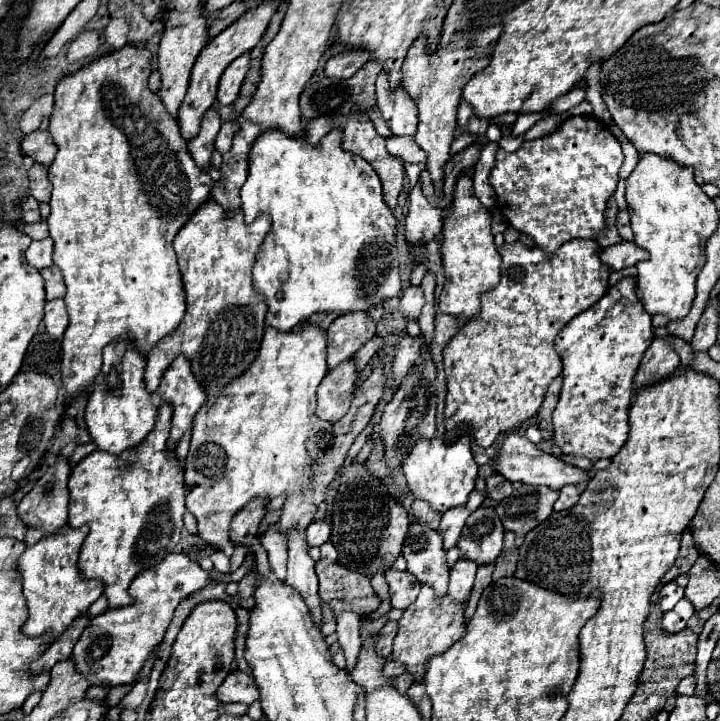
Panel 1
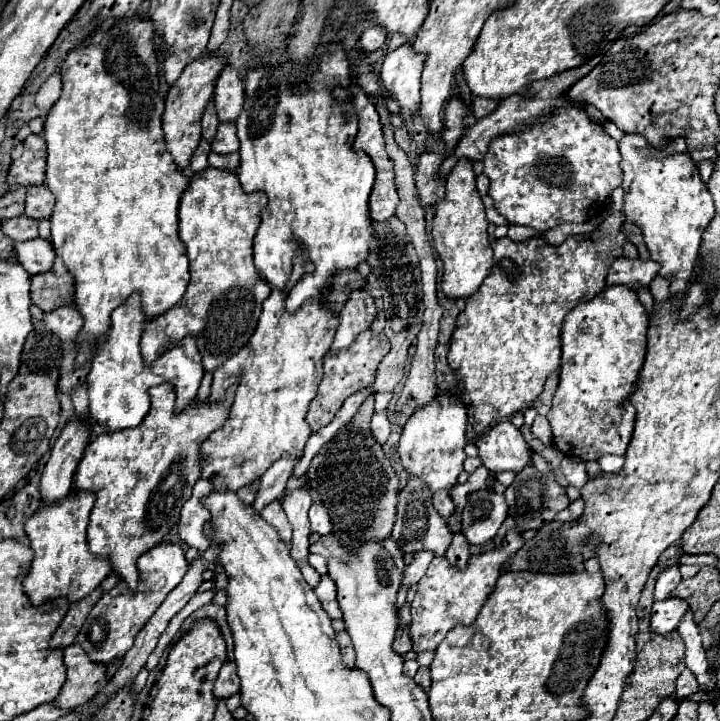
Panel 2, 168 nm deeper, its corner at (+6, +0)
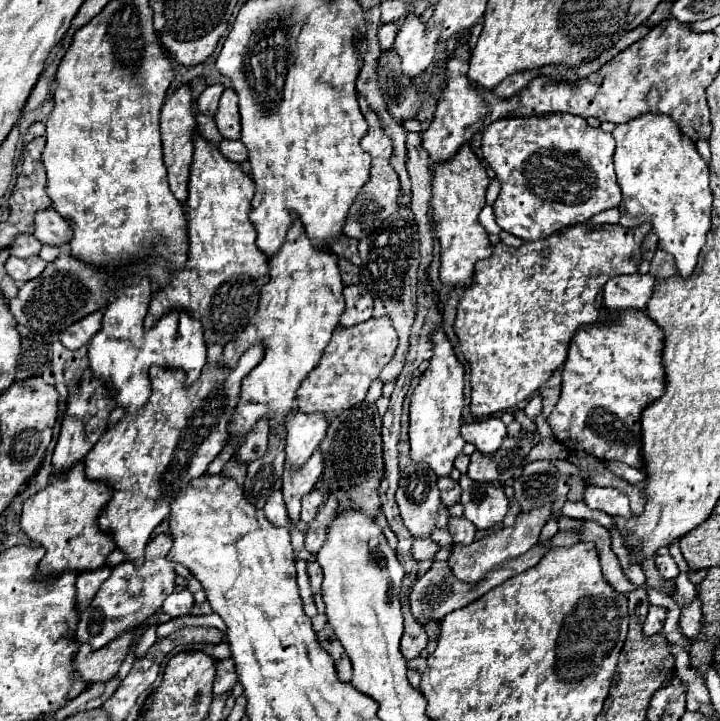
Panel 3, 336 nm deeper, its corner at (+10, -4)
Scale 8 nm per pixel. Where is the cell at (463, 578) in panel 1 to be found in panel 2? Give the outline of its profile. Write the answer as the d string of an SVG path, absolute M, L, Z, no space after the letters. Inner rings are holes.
M462 533L454 535L450 547L448 547L448 553L446 553L446 559L450 561L450 565L454 565L456 569L466 569L468 561L470 561L470 545L468 541L462 537Z

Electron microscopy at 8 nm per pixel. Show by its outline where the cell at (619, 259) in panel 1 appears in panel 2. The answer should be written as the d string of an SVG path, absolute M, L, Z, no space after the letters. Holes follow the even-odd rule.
M618 257L614 259L610 271L608 271L608 285L650 285L650 281L658 273L658 263L654 261L644 261L644 259L628 259L628 257Z

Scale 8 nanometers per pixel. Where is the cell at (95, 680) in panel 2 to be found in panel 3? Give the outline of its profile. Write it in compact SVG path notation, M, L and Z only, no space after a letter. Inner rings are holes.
M130 629L130 633L126 633L126 637L120 637L118 641L112 641L112 645L106 645L106 649L90 649L90 645L80 645L76 657L74 657L74 669L78 669L80 677L92 685L98 681L108 681L112 679L130 645L134 643L134 629Z

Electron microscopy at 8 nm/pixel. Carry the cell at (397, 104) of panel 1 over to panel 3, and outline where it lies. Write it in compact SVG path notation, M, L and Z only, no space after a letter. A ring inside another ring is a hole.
M410 13L394 41L394 49L402 59L404 75L416 79L424 71L428 71L436 57L436 45L438 45L438 25L428 27L420 19L420 15Z

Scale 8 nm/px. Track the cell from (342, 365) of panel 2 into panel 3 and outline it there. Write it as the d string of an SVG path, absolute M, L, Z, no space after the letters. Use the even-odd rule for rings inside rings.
M372 317L356 327L336 327L320 363L308 373L298 389L298 409L302 413L324 413L328 419L338 417L344 409L362 403L370 383L390 361L398 345L398 335L390 317Z

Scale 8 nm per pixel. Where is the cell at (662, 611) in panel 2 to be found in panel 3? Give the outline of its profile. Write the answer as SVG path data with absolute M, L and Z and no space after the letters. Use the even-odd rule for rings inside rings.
M650 607L648 617L644 621L644 635L654 635L660 633L664 627L664 619L666 619L666 609L664 607Z

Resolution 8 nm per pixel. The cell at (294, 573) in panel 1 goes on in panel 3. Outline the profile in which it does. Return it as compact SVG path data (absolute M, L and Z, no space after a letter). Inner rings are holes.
M314 451L314 457L310 457L310 461L306 461L306 465L298 469L298 473L284 473L282 493L292 525L300 521L300 499L316 485L318 477L322 475L322 465L324 465L322 453Z

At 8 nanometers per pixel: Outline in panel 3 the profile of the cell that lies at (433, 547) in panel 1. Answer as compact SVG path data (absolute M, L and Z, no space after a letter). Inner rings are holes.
M410 461L400 473L400 487L396 491L396 501L398 501L400 513L402 513L404 525L408 527L412 537L416 537L416 539L428 537L434 527L444 529L448 523L448 517L450 517L448 507L442 505L442 501L440 501L436 481L438 481L438 477L434 477L432 469L426 469L426 465L418 465L414 461Z

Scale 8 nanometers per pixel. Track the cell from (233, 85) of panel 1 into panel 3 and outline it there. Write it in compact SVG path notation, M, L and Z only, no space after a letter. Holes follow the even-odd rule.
M224 89L222 99L220 99L220 107L214 115L218 131L224 139L240 139L240 113L238 113L238 97L234 93L234 89Z

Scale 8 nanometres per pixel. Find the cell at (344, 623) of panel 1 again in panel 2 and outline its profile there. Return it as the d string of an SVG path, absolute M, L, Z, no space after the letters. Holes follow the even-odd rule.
M322 575L318 587L314 589L322 607L326 609L326 613L332 619L342 619L342 609L338 609L338 601L336 601L336 589L334 589L334 581L328 575Z

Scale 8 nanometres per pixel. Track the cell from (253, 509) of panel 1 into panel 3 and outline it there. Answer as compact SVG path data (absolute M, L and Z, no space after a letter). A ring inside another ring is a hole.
M294 411L288 425L288 445L286 445L286 463L292 467L300 467L312 451L320 445L326 435L330 421L320 413L300 413Z

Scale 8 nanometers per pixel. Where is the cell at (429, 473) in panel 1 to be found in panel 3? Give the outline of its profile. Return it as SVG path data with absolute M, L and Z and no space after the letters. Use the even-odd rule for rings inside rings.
M442 327L432 333L432 359L422 373L410 399L410 457L412 461L428 463L438 477L450 475L456 455L464 449L466 441L460 435L460 419L464 407L464 365L452 351Z

